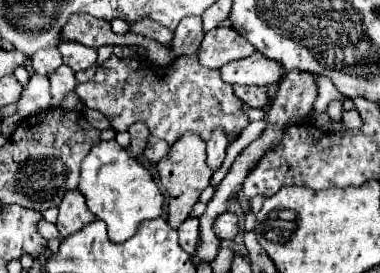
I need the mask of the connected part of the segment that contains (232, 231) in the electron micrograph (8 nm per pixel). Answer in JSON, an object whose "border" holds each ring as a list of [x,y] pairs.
{"border":[[[230,211],[222,213],[214,221],[214,233],[220,241],[230,241],[238,235],[238,217]]]}

